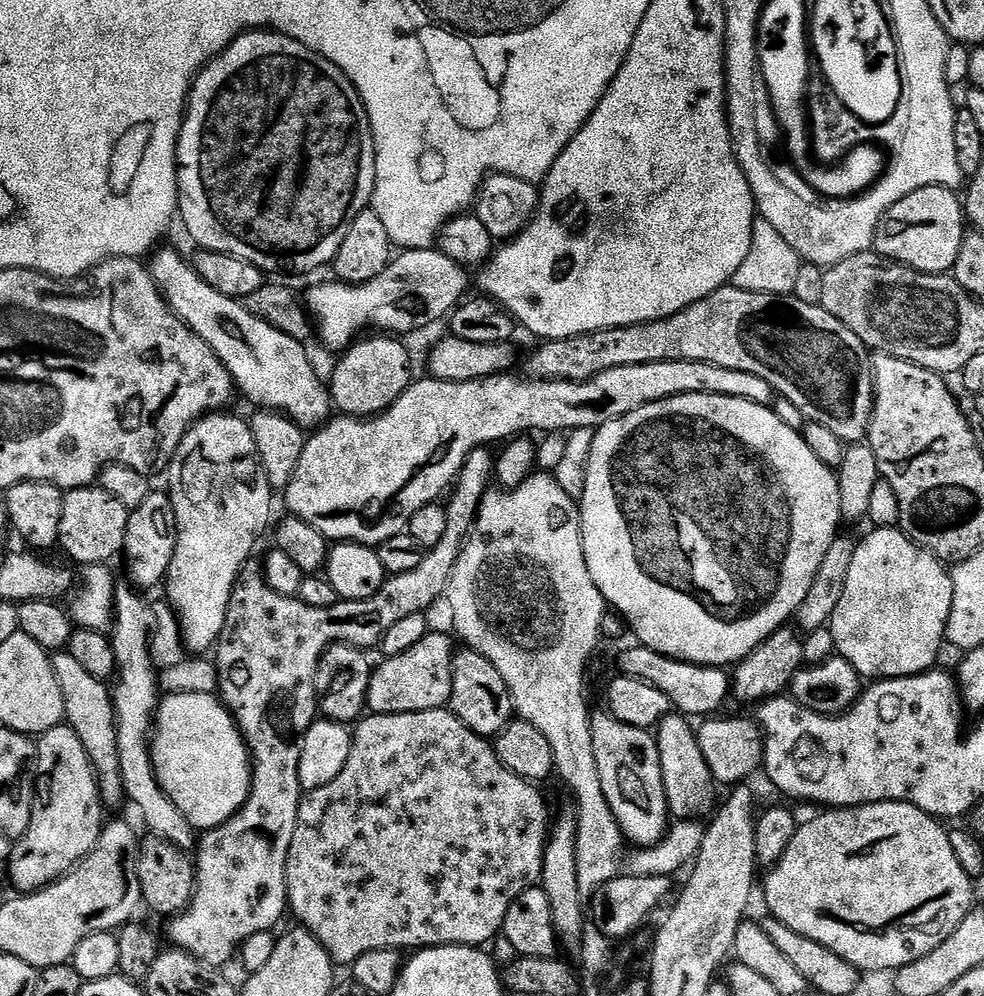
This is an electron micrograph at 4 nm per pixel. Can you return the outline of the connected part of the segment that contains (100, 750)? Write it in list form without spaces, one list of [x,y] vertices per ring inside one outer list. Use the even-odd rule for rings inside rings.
[[[68,651],[55,653],[52,656],[54,678],[62,689],[64,718],[74,734],[82,741],[82,746],[96,771],[100,781],[100,798],[109,809],[125,803],[124,783],[118,762],[118,730],[116,729],[116,711],[112,702],[112,688],[105,681],[94,678],[94,674],[81,666],[75,658],[70,658]]]

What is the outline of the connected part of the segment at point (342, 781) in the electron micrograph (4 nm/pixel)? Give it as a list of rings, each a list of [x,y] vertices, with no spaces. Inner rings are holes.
[[[447,707],[406,714],[365,715],[352,732],[350,758],[346,758],[342,774],[338,774],[334,782],[301,799],[298,826],[294,826],[294,842],[290,842],[286,862],[288,907],[291,915],[296,915],[295,923],[315,934],[340,966],[352,966],[368,951],[488,946],[484,944],[501,935],[510,906],[526,889],[533,887],[542,874],[544,847],[550,835],[550,816],[548,820],[548,804],[536,788],[539,787],[533,781],[518,778],[518,774],[509,770],[498,758],[495,747],[485,737],[467,728]]]

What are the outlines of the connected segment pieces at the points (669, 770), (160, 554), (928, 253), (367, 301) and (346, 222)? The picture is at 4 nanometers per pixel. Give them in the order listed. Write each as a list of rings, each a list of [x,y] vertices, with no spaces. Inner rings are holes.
[[[677,712],[668,713],[660,720],[654,735],[659,748],[659,765],[662,766],[663,788],[666,790],[669,815],[676,820],[701,819],[711,815],[716,806],[714,794],[718,791],[706,758],[698,747],[691,721]]]
[[[154,490],[142,502],[142,506],[131,509],[128,514],[128,529],[122,560],[128,563],[127,579],[137,589],[152,588],[165,583],[170,562],[176,557],[176,515],[172,497],[167,491]]]
[[[935,184],[914,190],[914,194],[906,194],[902,202],[894,202],[880,219],[875,251],[919,272],[935,276],[951,273],[954,262],[958,262],[958,250],[962,250],[966,231],[964,205],[961,197],[956,195],[953,189]]]
[[[435,247],[414,248],[401,251],[378,278],[365,284],[314,285],[306,295],[306,307],[314,321],[318,340],[320,336],[326,347],[345,350],[351,347],[357,334],[364,332],[363,328],[384,334],[402,334],[400,332],[416,332],[443,316],[445,319],[465,299],[467,275],[469,273],[461,265],[446,258],[446,254]]]
[[[253,30],[244,33],[238,37],[232,45],[215,56],[213,60],[209,60],[207,64],[201,68],[196,79],[192,81],[192,91],[188,93],[188,106],[184,113],[184,125],[180,131],[180,141],[176,147],[176,181],[180,187],[180,199],[178,201],[178,216],[182,221],[184,219],[184,228],[192,235],[192,240],[201,249],[210,252],[221,252],[222,254],[230,254],[242,258],[246,262],[254,262],[265,272],[316,272],[319,268],[324,268],[333,263],[338,254],[338,250],[342,246],[342,242],[346,239],[346,234],[350,234],[350,226],[354,222],[354,218],[358,218],[358,214],[362,214],[372,202],[372,195],[376,189],[376,147],[374,146],[374,138],[372,137],[372,127],[368,121],[368,115],[364,109],[364,103],[360,101],[360,95],[356,93],[356,87],[346,78],[346,74],[342,74],[342,70],[338,70],[338,66],[334,66],[326,58],[322,58],[316,52],[311,52],[306,46],[302,46],[296,40],[290,39],[288,36],[282,36],[279,32],[271,30]],[[204,92],[216,92],[212,96],[209,104],[204,104]]]

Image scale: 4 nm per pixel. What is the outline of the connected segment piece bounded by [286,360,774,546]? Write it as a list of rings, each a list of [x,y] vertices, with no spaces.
[[[671,360],[642,366],[618,366],[579,382],[530,380],[517,376],[501,374],[470,382],[417,379],[379,415],[357,418],[340,414],[329,419],[327,424],[315,429],[304,441],[302,458],[298,458],[298,470],[294,470],[294,478],[286,489],[287,511],[314,526],[314,530],[328,537],[329,541],[378,546],[390,538],[405,535],[414,514],[418,514],[422,506],[437,503],[453,487],[466,458],[476,448],[499,445],[521,434],[531,433],[531,428],[561,434],[567,434],[574,428],[595,430],[642,406],[665,400],[667,396],[714,394],[767,405],[771,405],[774,399],[772,384],[766,382],[766,378],[746,374],[746,370],[726,370],[726,366],[714,366],[710,362]]]

